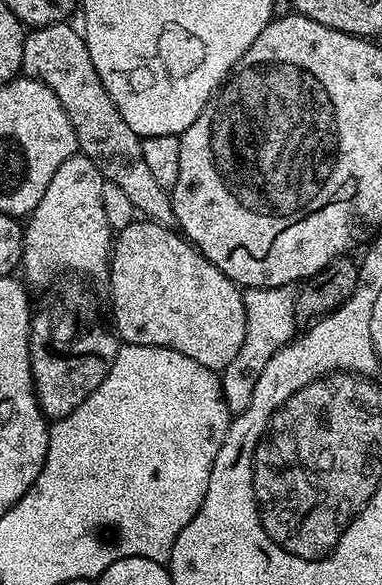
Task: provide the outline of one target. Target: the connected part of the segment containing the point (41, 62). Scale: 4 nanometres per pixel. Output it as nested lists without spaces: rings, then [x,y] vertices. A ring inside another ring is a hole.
[[[63,24],[35,27],[27,33],[22,72],[45,82],[53,95],[57,95],[61,107],[65,107],[69,115],[69,123],[73,123],[78,152],[93,159],[96,167],[103,172],[104,182],[121,187],[144,218],[166,222],[171,213],[170,192],[150,174],[141,155],[142,140],[131,130],[129,123],[121,119],[121,111],[117,111],[109,91],[105,91],[93,67],[93,59],[89,59],[89,47],[82,32],[76,26],[74,29]]]

